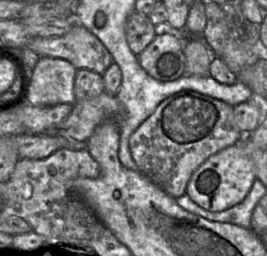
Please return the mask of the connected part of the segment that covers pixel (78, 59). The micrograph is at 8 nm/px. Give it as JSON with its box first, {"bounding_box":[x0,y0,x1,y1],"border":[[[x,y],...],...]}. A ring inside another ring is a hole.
{"bounding_box":[27,22,113,75],"border":[[[79,22],[59,37],[32,37],[27,47],[40,57],[65,59],[79,69],[103,75],[113,63],[104,44]]]}

